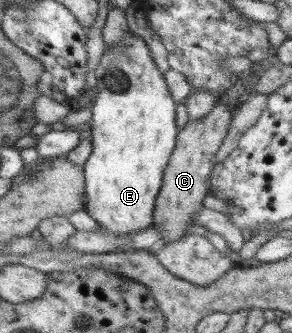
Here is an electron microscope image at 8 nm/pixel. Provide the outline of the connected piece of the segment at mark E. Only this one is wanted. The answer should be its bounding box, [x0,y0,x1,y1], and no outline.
[84,29,178,235]

